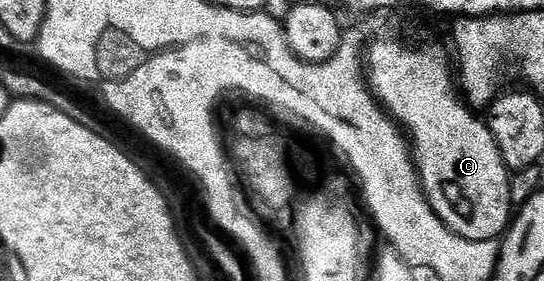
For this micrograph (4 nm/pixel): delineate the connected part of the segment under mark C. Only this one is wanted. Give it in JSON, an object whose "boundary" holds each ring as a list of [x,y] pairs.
{"boundary":[[[386,37],[379,38],[374,44],[368,47],[368,62],[364,67],[364,78],[369,86],[370,92],[374,94],[375,99],[382,104],[386,114],[402,128],[403,132],[408,136],[409,142],[412,144],[412,154],[414,156],[414,166],[418,169],[418,179],[422,182],[422,191],[426,195],[426,199],[432,205],[432,209],[440,217],[440,221],[444,221],[444,225],[449,231],[455,231],[460,237],[464,237],[468,241],[488,241],[489,239],[497,240],[506,234],[507,227],[512,222],[512,207],[510,211],[510,179],[511,172],[506,170],[506,163],[502,159],[500,149],[496,145],[496,141],[492,137],[487,120],[482,119],[481,114],[475,113],[464,102],[463,96],[460,94],[460,88],[456,82],[456,71],[450,63],[439,63],[437,61],[425,61],[414,57],[405,56],[404,53],[398,52],[397,48],[386,47]]]}

